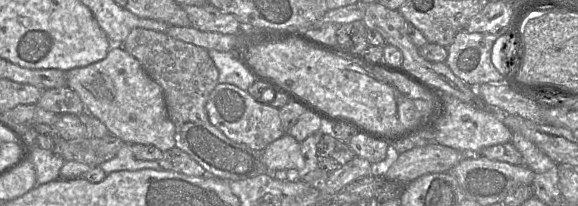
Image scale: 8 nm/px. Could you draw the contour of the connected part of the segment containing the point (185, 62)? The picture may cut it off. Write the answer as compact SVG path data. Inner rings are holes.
M134 28L123 43L124 50L139 61L145 72L157 82L164 93L168 116L175 126L175 147L188 154L209 174L223 180L244 180L269 173L262 160L262 151L255 151L244 144L228 139L213 126L206 112L209 95L218 84L219 72L208 50L176 40L166 33Z

